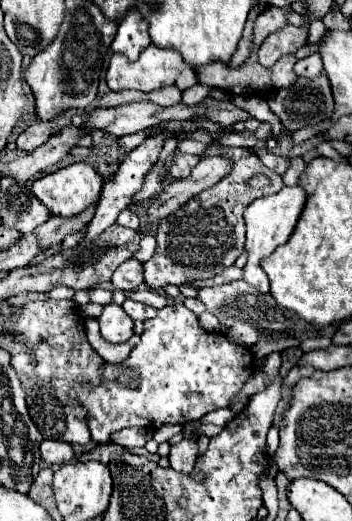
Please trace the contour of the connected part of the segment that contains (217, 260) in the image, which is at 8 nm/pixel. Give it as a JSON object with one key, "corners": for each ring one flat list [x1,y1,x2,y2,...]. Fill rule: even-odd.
{"corners":[[214,142,209,144,206,152,200,157,217,155,224,156,232,162,230,176,224,176,218,184,188,200,178,212,174,212,166,220,160,220,160,224,156,226,156,252,144,264,144,280,150,288,164,288,168,284,180,286,190,284,194,280,208,280,220,274,224,268,232,266,236,258,244,252,244,208,252,204,256,198,280,192,284,186,282,176,266,168,260,162,260,158,248,148,224,147],[260,172,266,174,272,180,272,184,262,190,250,188,248,180]]}

